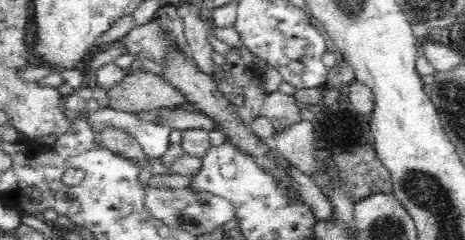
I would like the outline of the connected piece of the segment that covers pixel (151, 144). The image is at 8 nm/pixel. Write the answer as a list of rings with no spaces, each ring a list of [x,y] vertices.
[[[107,106],[93,112],[89,112],[87,109],[77,111],[66,109],[64,113],[69,120],[73,117],[82,117],[83,115],[89,117],[95,132],[109,123],[117,125],[119,129],[131,133],[139,146],[143,148],[145,154],[152,158],[160,159],[172,144],[170,142],[172,128],[169,125],[159,125],[144,121],[135,112],[118,111]]]

